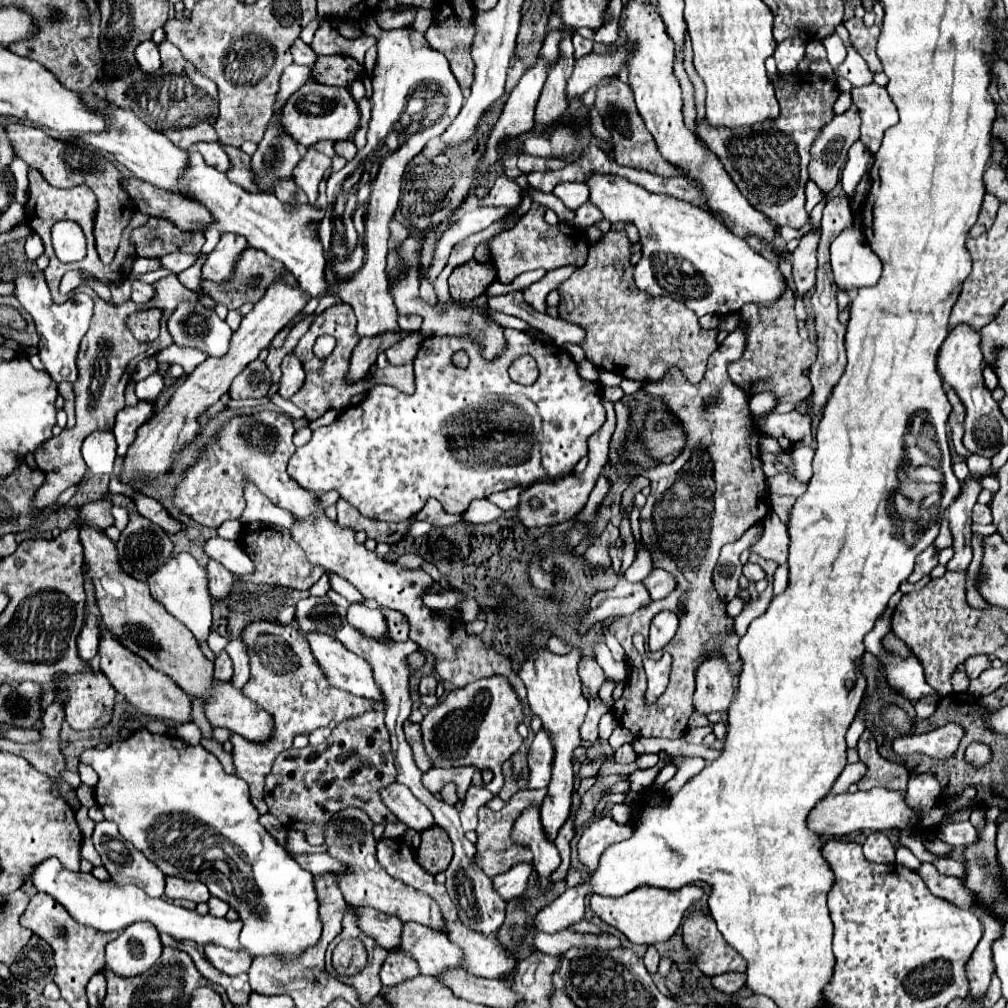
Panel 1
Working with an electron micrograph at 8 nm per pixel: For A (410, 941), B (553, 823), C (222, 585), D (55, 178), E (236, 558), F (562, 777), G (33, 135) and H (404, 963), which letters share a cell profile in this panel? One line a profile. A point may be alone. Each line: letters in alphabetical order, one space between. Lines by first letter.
A
B F
C
D G
E
H

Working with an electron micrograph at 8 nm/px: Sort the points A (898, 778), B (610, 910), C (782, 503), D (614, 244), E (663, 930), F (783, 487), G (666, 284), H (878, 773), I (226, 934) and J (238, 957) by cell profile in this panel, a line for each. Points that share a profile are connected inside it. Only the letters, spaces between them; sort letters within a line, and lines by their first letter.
A H
B E
C
D
F
G
I
J

